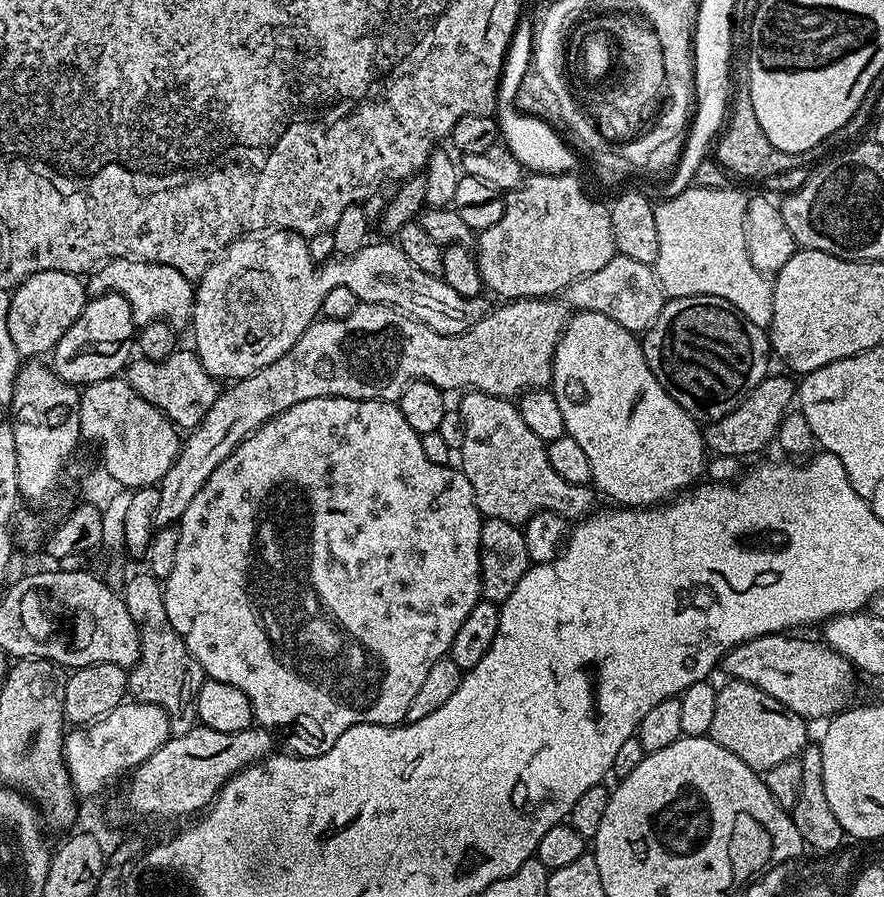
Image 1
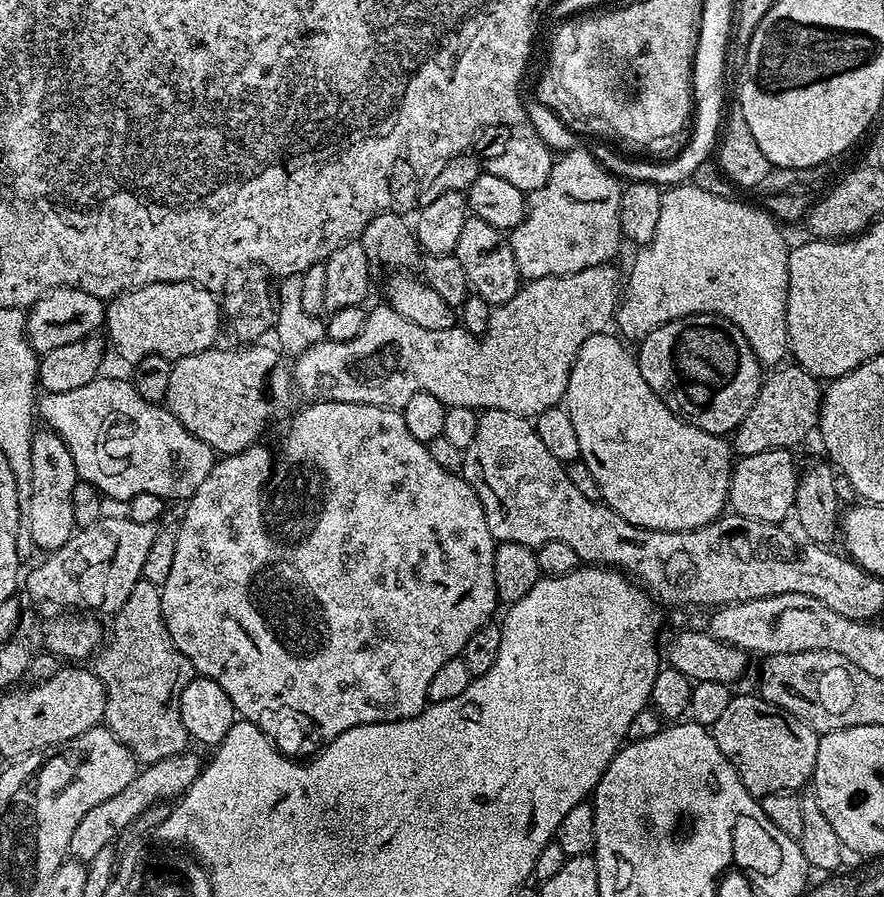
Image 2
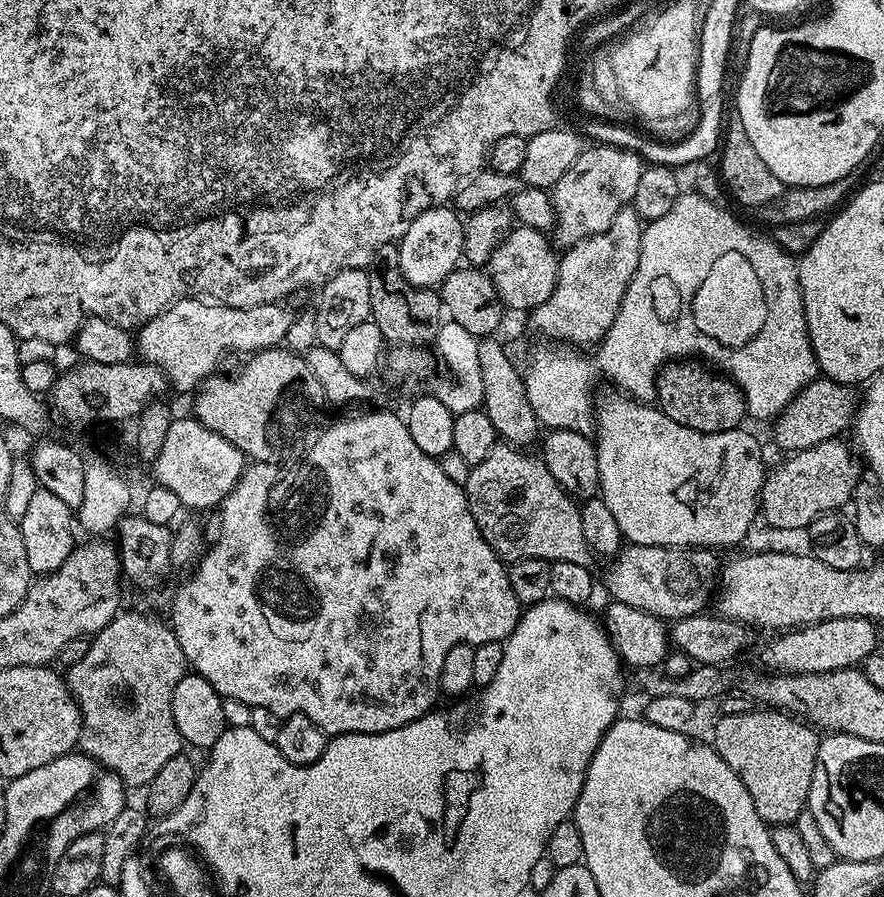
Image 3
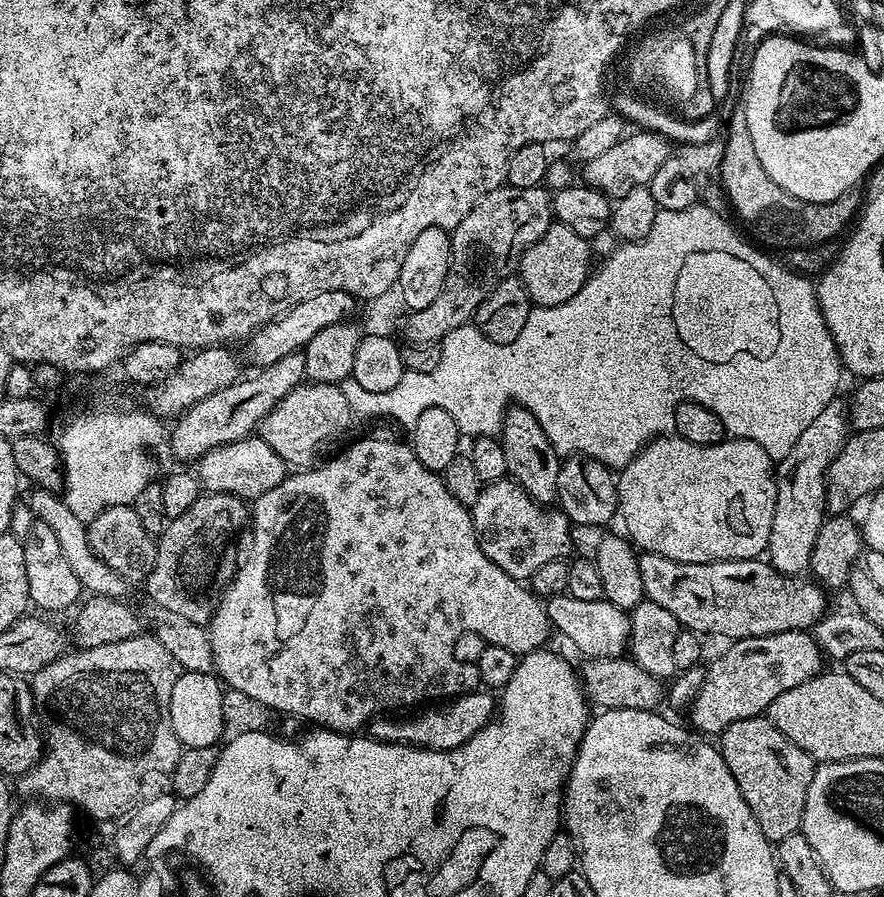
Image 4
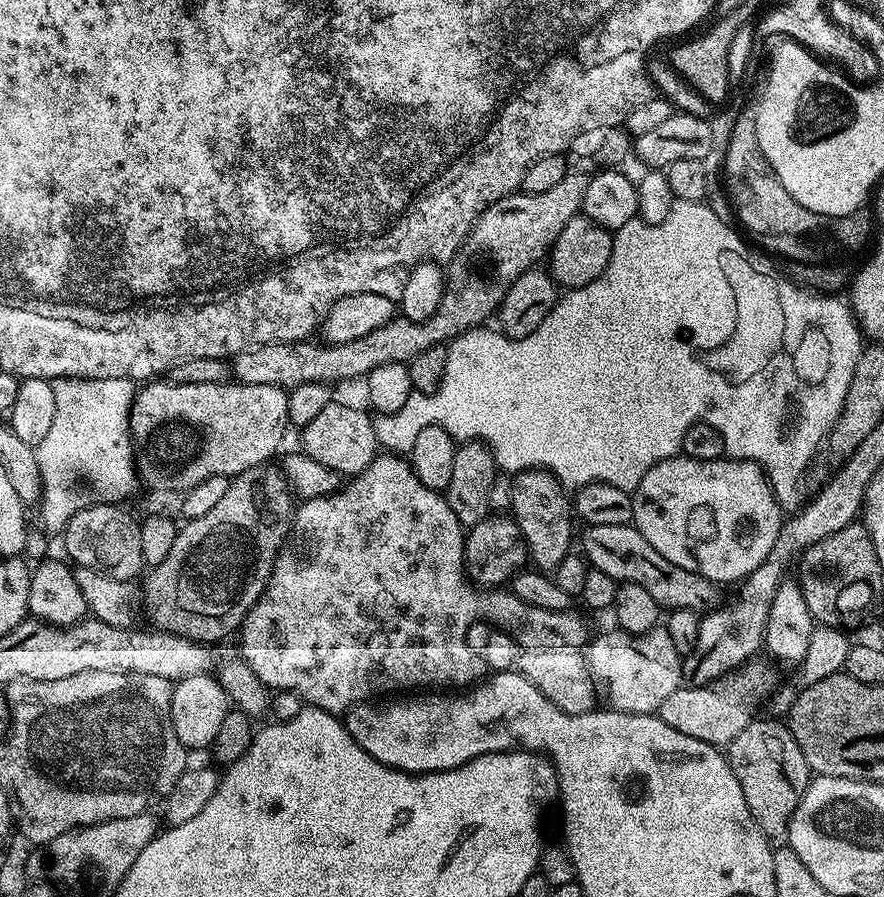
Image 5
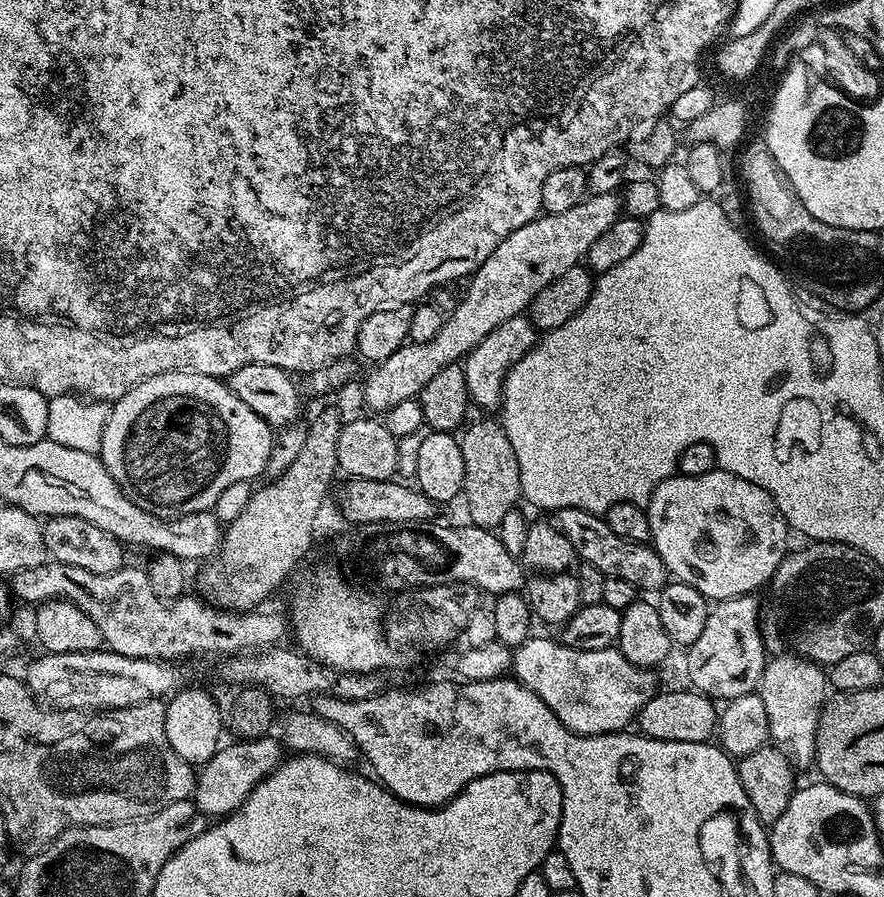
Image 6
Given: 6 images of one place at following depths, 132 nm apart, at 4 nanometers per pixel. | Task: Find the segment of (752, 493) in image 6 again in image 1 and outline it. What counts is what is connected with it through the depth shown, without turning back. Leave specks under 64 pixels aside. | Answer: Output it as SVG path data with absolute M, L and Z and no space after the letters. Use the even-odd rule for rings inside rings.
M576 312L569 319L568 325L564 328L564 333L560 335L560 341L554 354L550 390L558 402L558 410L562 410L565 433L572 436L574 442L578 442L578 446L582 446L586 459L590 461L591 483L597 489L600 487L612 499L609 501L612 501L615 505L626 508L651 507L693 487L705 475L706 445L701 425L689 412L682 410L682 406L678 406L678 402L674 402L674 398L670 398L670 394L666 394L662 382L658 382L658 378L654 378L654 374L646 362L641 341L633 333L626 331L622 326L618 326L618 322L614 322L614 318L606 318L606 314L598 314L597 312Z

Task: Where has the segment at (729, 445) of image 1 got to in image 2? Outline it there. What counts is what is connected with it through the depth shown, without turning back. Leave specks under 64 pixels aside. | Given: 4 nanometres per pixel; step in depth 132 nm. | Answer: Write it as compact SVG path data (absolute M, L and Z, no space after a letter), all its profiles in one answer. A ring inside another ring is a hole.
M777 367L773 371L777 372L761 383L758 398L754 398L754 406L750 406L750 414L746 414L736 431L731 433L730 443L737 457L779 448L796 450L811 432L813 435L817 431L822 399L821 381L802 367L784 367Z

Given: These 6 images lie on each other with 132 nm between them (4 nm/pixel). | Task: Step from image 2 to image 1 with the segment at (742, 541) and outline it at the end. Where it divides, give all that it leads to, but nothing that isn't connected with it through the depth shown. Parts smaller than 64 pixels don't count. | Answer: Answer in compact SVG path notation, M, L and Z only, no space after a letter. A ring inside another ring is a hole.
M475 390L461 396L458 411L464 423L464 441L458 449L458 467L474 490L481 517L502 518L502 522L522 526L536 512L556 512L576 522L593 511L593 489L558 478L550 466L547 443L526 426L511 399Z

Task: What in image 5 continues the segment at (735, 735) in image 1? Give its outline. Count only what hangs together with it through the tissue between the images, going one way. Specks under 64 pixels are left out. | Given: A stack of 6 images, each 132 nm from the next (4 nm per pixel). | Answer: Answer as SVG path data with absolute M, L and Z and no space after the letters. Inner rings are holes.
M757 718L749 722L738 738L728 743L726 755L730 770L734 770L734 778L738 778L738 786L742 786L746 806L750 806L756 825L765 836L775 838L787 833L788 821L792 819L802 794L808 789L810 769L787 723L771 719Z

